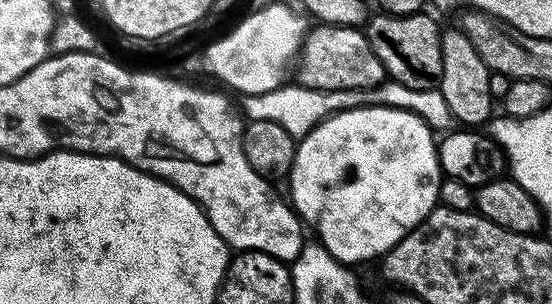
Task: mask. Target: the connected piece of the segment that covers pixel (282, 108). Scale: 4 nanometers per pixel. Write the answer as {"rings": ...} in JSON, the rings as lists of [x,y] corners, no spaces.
{"rings":[[[392,81],[380,83],[370,91],[363,89],[347,89],[346,91],[324,91],[323,89],[307,89],[300,85],[282,85],[270,92],[246,95],[239,103],[240,110],[246,120],[273,121],[281,125],[283,129],[296,141],[310,135],[324,119],[330,119],[332,115],[338,115],[341,111],[350,111],[356,107],[398,107],[400,111],[410,111],[420,117],[428,127],[440,129],[451,123],[451,116],[447,105],[435,101],[433,91],[420,91],[419,89],[407,89],[407,85],[399,85]]]}

